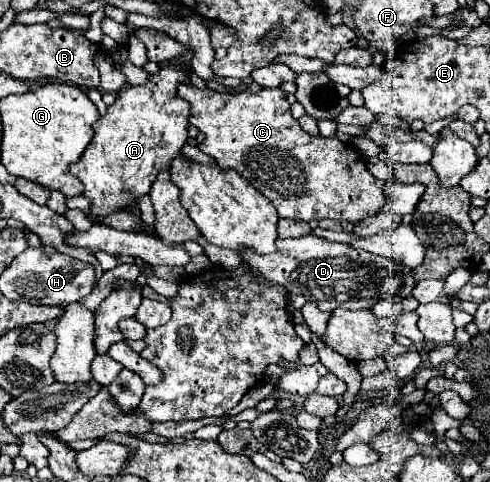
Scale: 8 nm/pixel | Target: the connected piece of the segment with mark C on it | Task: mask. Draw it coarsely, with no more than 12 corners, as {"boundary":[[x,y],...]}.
{"boundary":[[180,85],[200,151],[278,215],[362,221],[384,183],[282,89]]}

